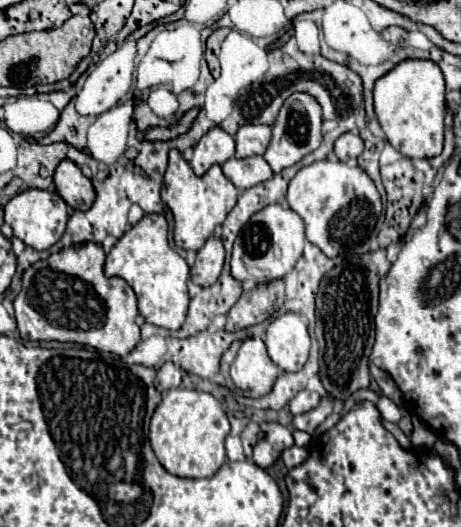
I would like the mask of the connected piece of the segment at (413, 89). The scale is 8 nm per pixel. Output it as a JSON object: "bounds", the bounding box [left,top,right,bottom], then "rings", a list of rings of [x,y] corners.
{"bounds":[375,61,445,159],"rings":[[[401,61],[375,83],[375,115],[389,141],[409,159],[431,159],[443,149],[445,79],[433,61]]]}

